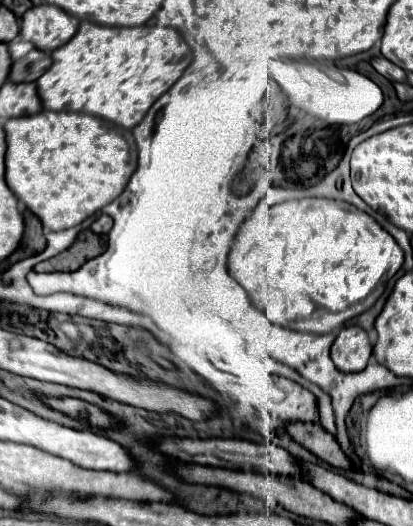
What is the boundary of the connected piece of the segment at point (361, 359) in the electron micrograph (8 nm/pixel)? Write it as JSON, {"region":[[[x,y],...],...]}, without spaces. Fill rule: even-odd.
{"region":[[[355,325],[339,331],[331,347],[331,359],[335,367],[343,373],[363,371],[363,367],[367,367],[371,353],[373,353],[373,345],[369,341],[367,331]]]}

